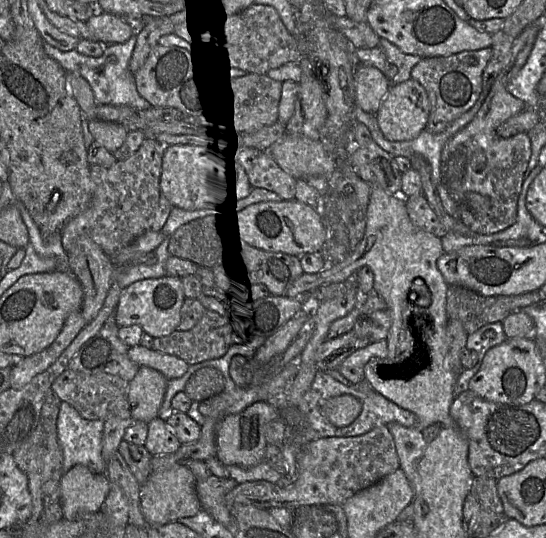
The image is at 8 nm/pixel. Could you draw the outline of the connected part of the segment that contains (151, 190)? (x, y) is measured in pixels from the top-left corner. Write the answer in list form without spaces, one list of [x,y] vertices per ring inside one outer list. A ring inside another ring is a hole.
[[[146,137],[129,158],[110,167],[91,166],[95,192],[88,208],[61,229],[62,245],[67,252],[80,237],[88,237],[111,259],[135,239],[164,227],[173,206],[162,194],[160,177],[165,147],[155,137]]]

